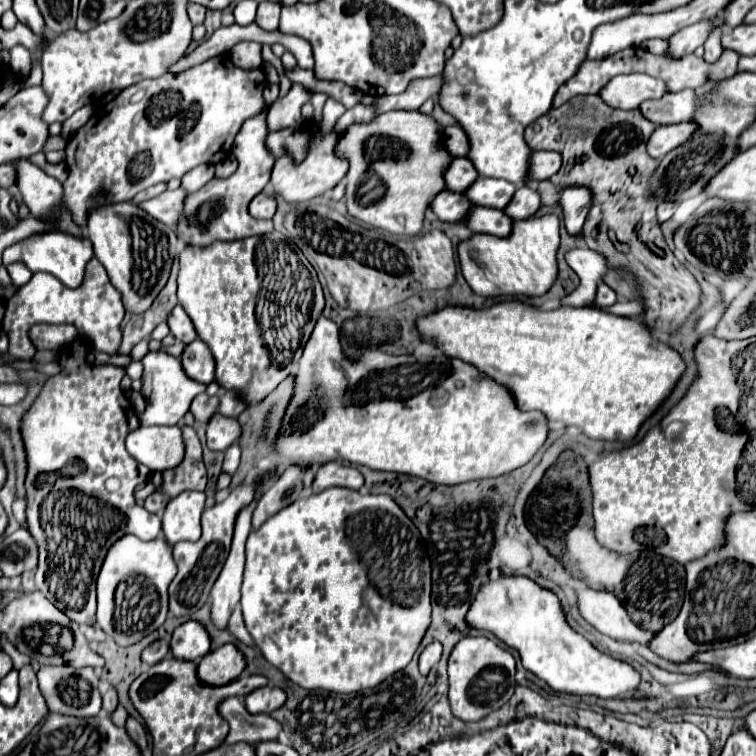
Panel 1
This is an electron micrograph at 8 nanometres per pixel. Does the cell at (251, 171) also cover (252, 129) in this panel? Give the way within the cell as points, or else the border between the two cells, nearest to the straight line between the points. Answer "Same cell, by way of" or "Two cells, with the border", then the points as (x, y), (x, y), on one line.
Same cell, by way of (249, 148)

